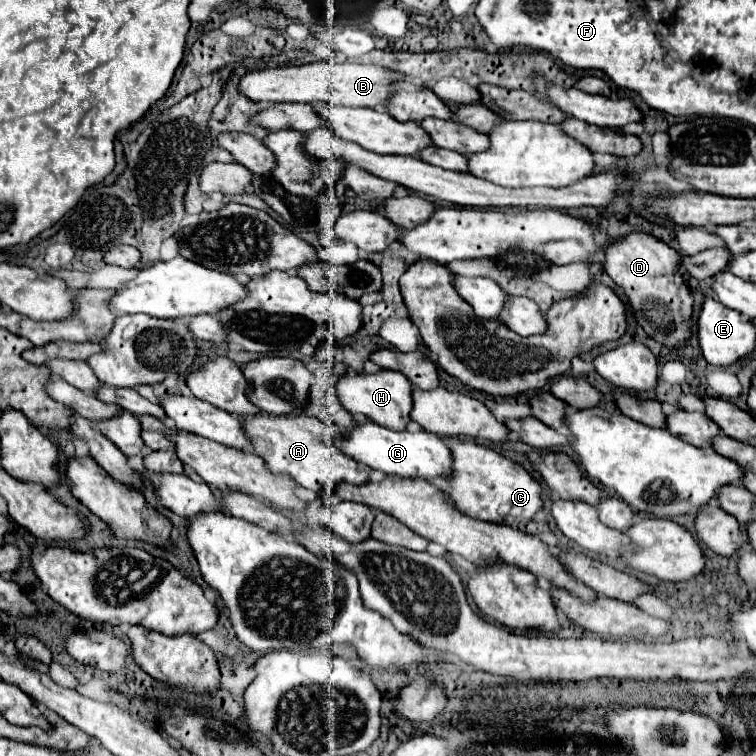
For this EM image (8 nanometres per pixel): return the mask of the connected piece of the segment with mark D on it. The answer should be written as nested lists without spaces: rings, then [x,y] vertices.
[[[631,233],[615,245],[605,247],[603,263],[607,275],[619,287],[623,287],[637,323],[651,339],[669,347],[671,351],[685,345],[685,341],[691,337],[693,295],[681,273],[681,259],[681,253],[671,249],[667,243],[647,233]]]

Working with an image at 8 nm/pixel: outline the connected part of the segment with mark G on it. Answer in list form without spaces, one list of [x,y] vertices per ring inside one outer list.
[[[357,423],[351,433],[347,433],[347,439],[341,443],[341,449],[357,459],[361,465],[367,465],[371,469],[383,471],[387,475],[397,475],[403,479],[439,479],[449,475],[453,469],[453,457],[451,449],[443,443],[439,435],[427,433],[427,431],[391,431],[387,427],[381,427],[377,423]]]

